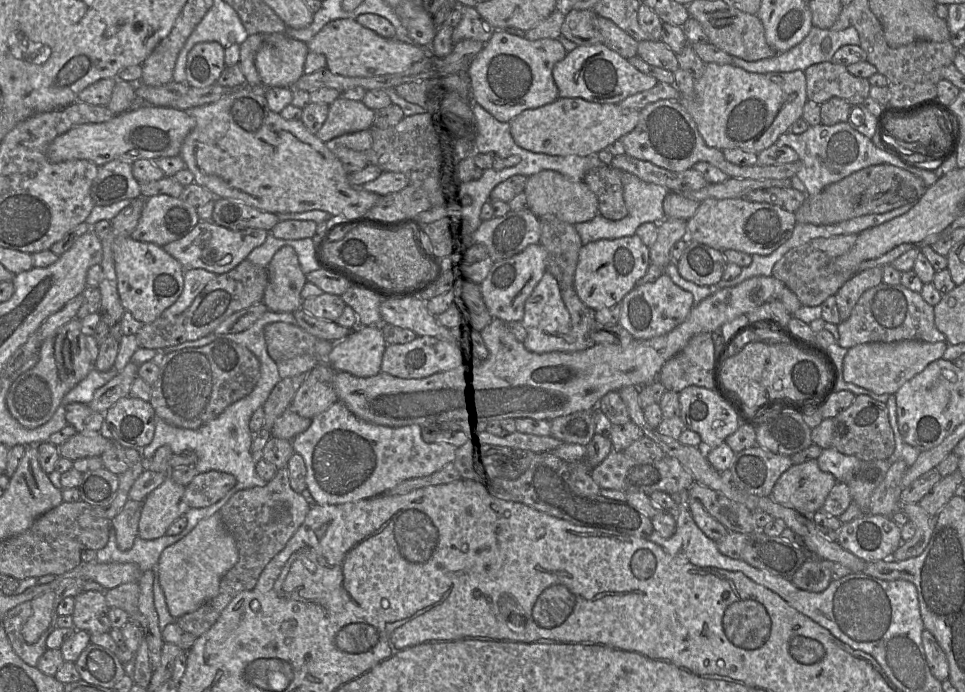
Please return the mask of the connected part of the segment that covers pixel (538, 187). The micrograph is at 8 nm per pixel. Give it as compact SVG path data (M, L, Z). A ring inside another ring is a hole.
M543 170L527 177L524 192L528 208L538 217L550 214L561 221L575 225L590 221L599 214L597 196L585 182L573 180L556 171Z

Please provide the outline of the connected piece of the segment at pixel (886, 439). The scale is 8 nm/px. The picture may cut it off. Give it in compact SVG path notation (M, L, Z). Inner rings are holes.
M856 395L852 404L832 420L831 447L840 453L855 456L861 461L886 460L892 456L895 439L885 403L866 395Z

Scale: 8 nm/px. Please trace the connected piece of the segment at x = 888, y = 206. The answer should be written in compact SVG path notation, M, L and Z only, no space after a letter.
M890 164L869 166L828 185L815 196L807 196L804 203L795 212L796 223L831 225L859 216L882 214L904 206L907 203L916 203L925 193L926 189L927 187L923 180L906 169Z

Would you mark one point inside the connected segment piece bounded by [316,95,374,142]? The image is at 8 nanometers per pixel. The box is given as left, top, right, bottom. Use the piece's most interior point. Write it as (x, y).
(344, 116)

